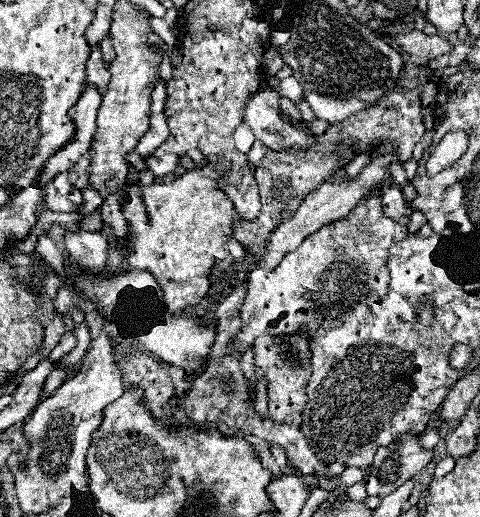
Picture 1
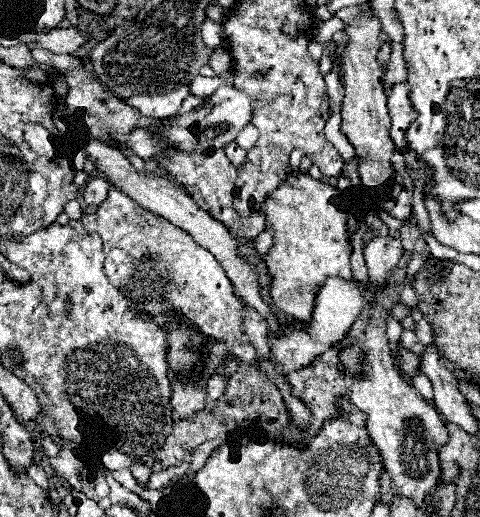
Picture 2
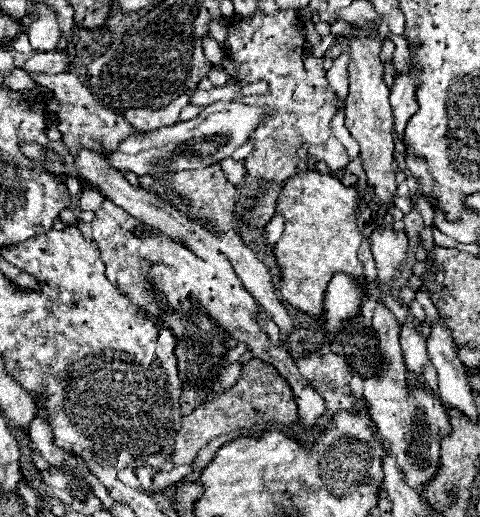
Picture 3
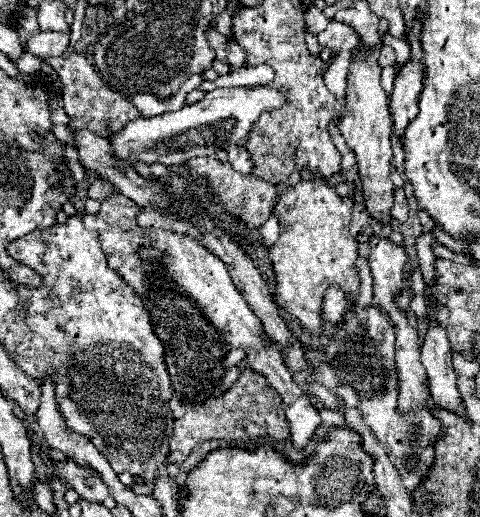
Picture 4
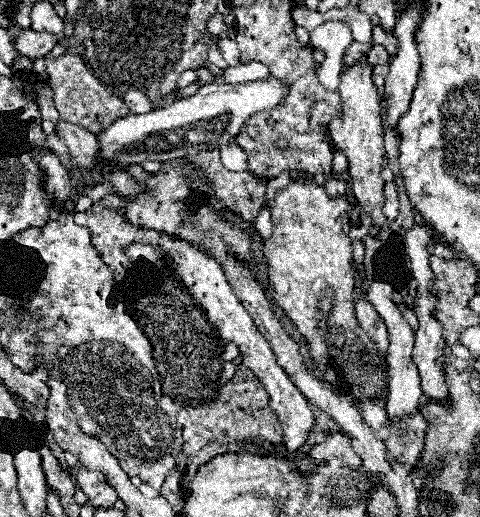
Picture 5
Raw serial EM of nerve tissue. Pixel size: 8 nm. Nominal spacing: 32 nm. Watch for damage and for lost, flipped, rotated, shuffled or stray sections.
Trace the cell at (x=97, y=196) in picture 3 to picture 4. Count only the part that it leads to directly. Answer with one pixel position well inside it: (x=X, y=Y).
(x=98, y=191)

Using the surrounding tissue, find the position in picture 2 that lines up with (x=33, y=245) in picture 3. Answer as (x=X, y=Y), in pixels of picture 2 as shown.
(x=33, y=239)

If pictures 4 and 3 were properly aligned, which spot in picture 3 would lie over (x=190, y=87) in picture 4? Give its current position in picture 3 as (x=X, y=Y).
(x=186, y=99)

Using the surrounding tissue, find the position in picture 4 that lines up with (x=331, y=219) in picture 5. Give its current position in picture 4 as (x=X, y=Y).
(x=340, y=221)

